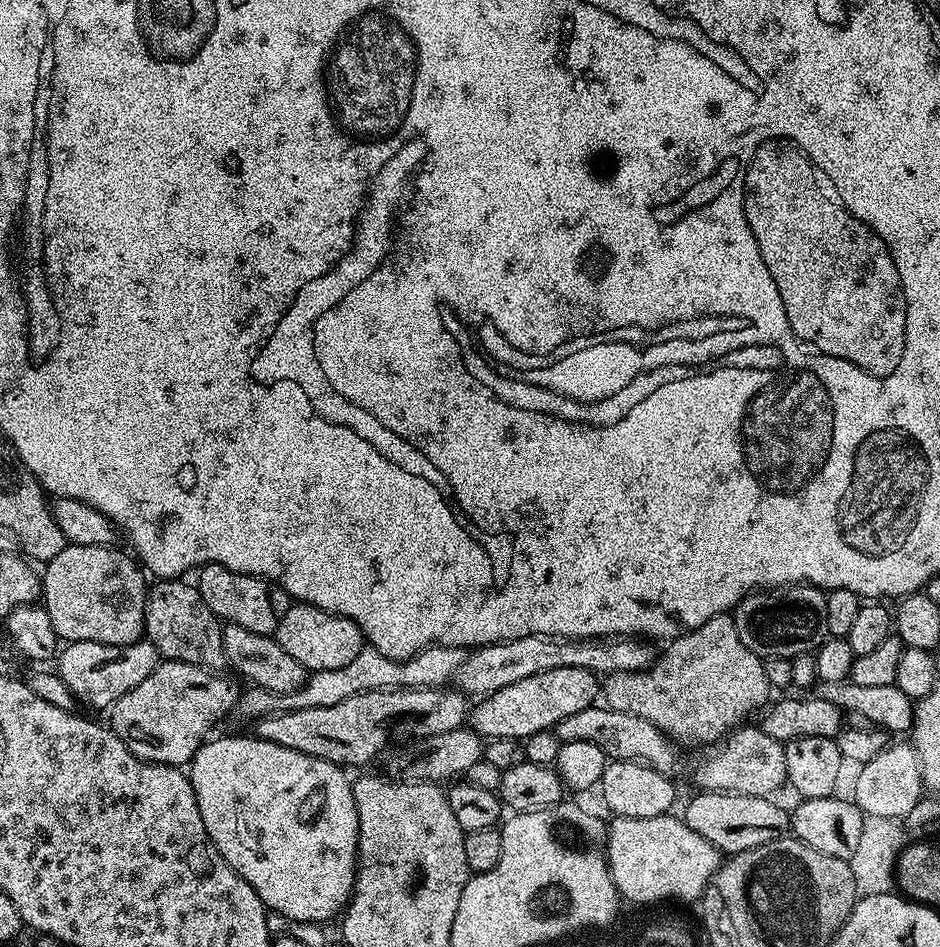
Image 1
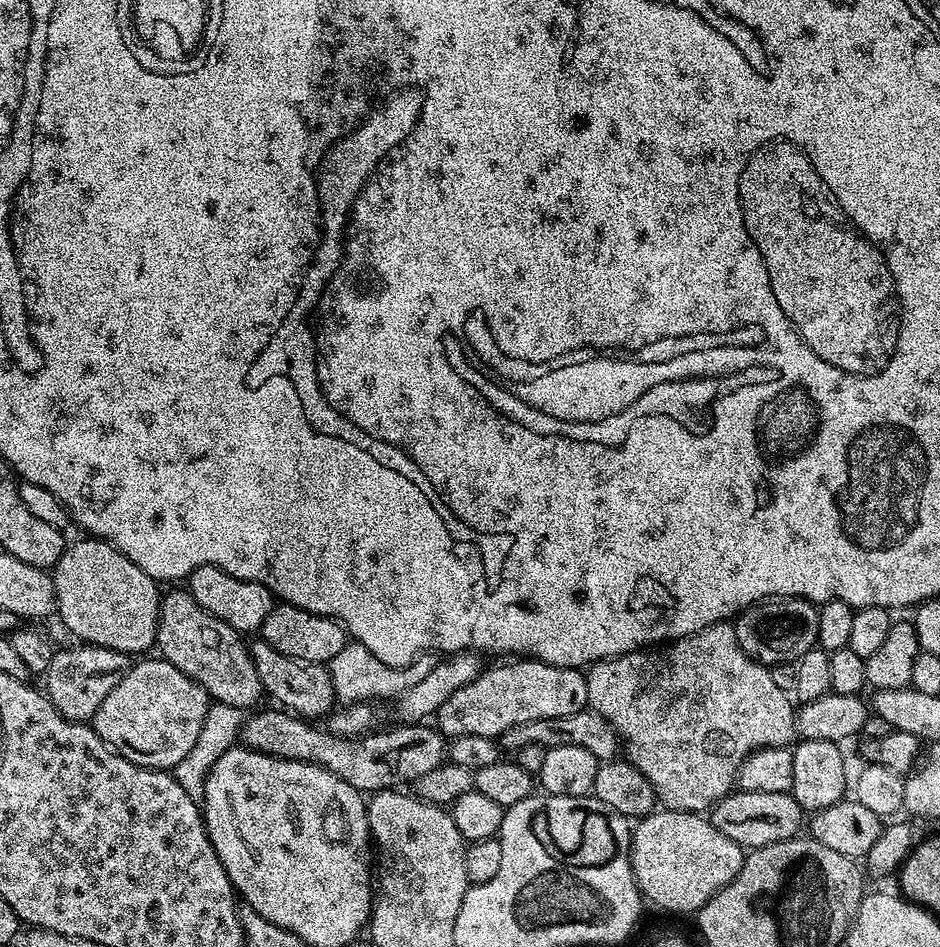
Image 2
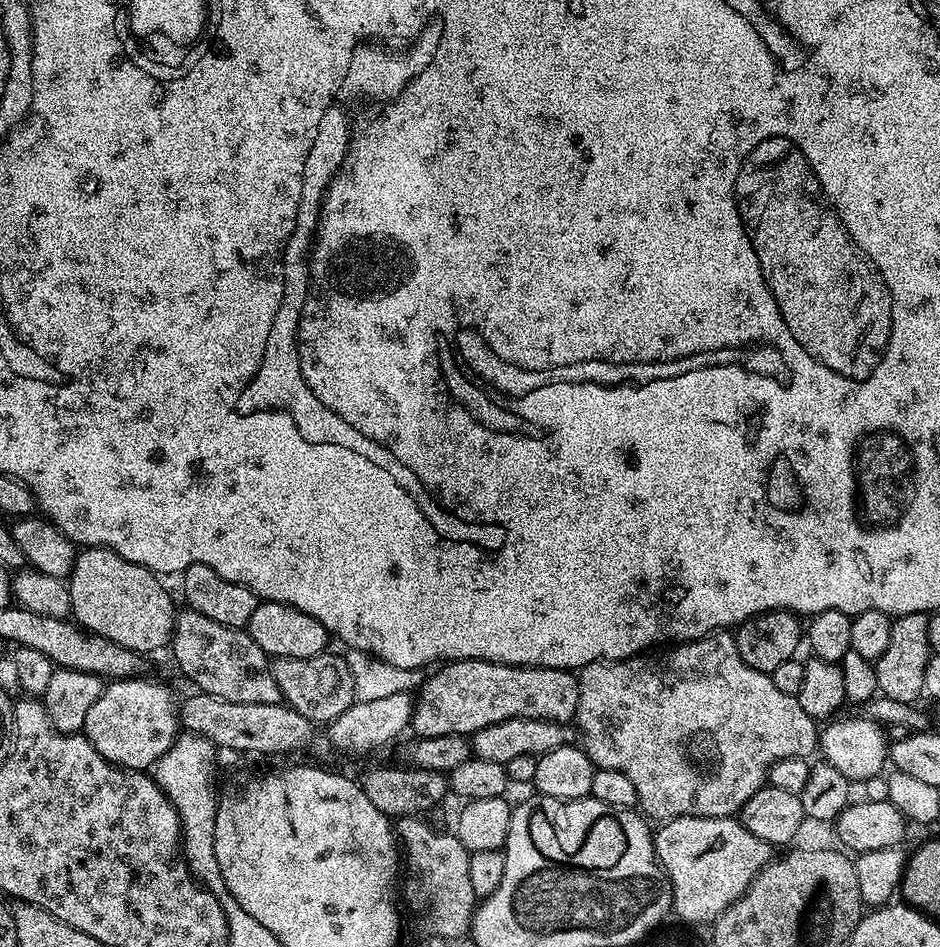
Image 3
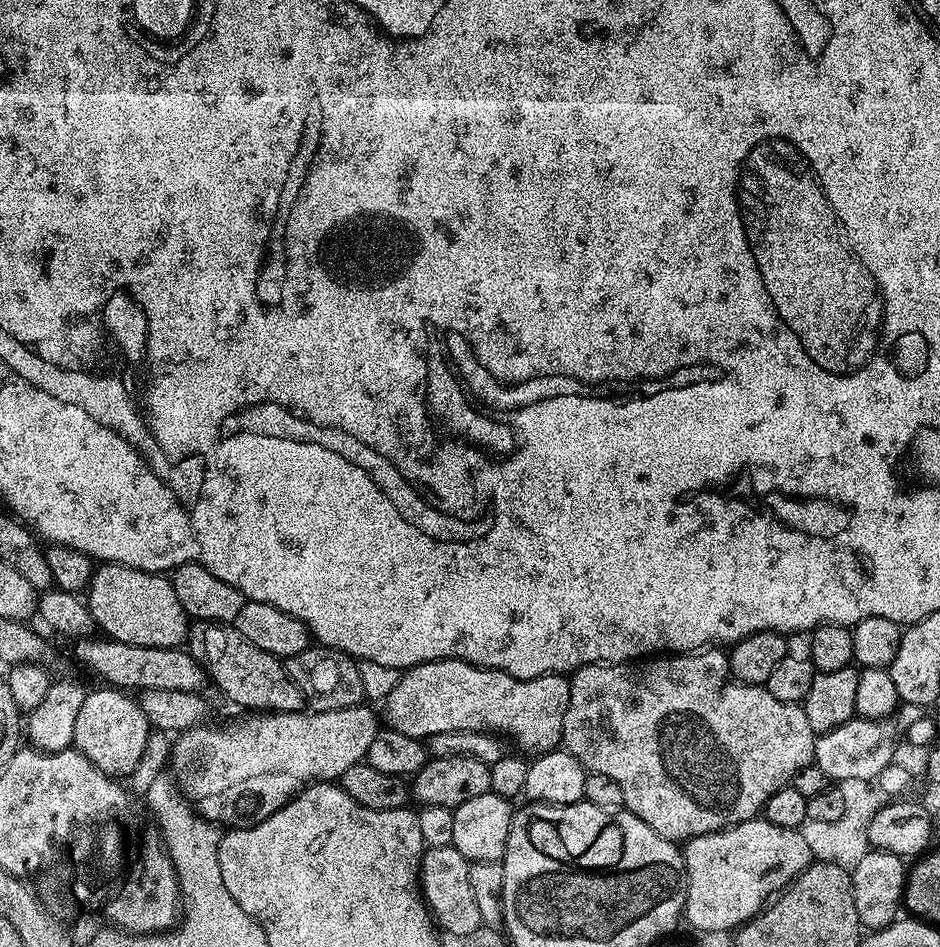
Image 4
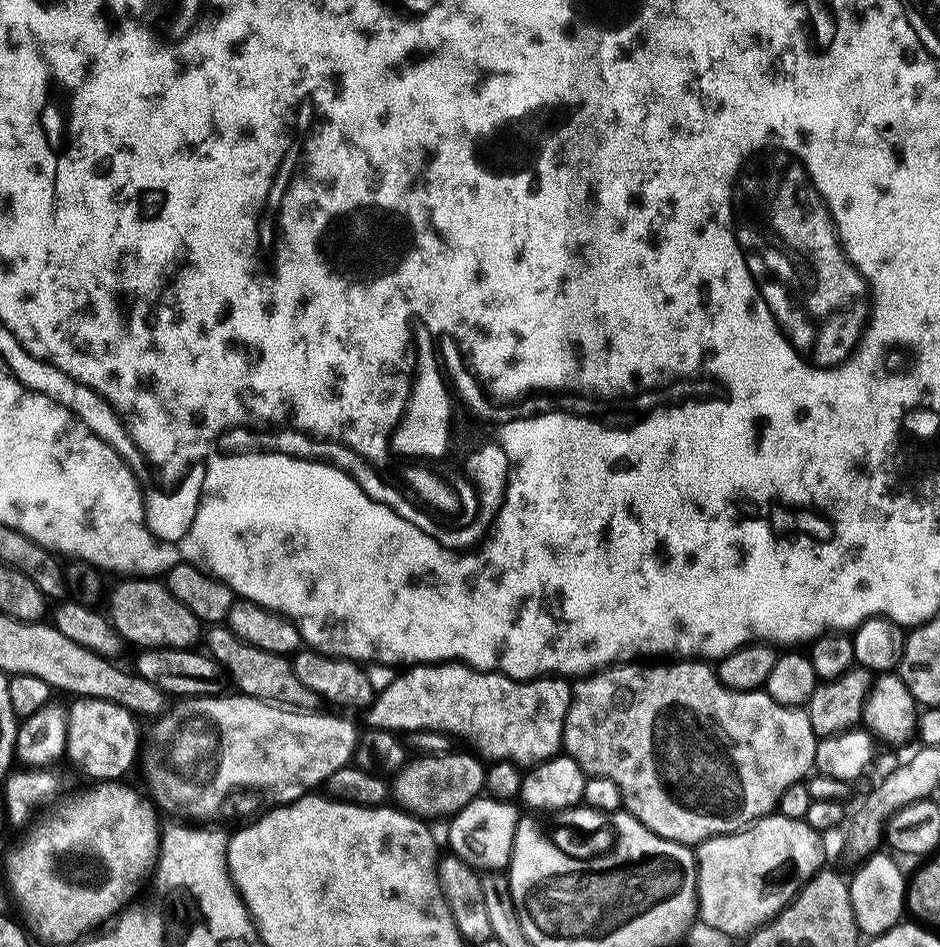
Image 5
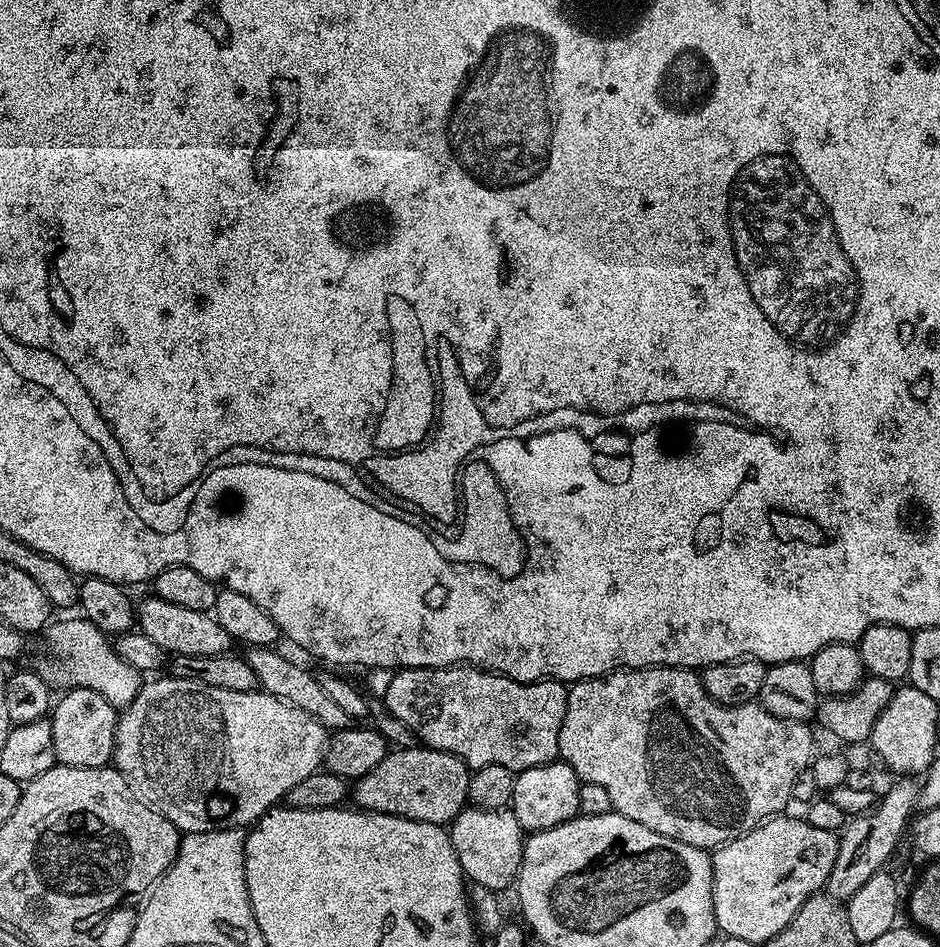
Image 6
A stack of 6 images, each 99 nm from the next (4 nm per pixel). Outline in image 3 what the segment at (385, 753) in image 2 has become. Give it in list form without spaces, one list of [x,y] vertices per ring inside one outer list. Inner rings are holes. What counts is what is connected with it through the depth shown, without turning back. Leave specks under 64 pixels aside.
[[[195,694],[181,699],[178,704],[178,715],[184,732],[193,732],[204,736],[217,749],[229,748],[232,752],[257,752],[260,756],[284,756],[287,752],[304,752],[316,740],[317,725],[311,724],[298,710],[279,704],[243,704],[242,702],[226,702],[213,696]]]

